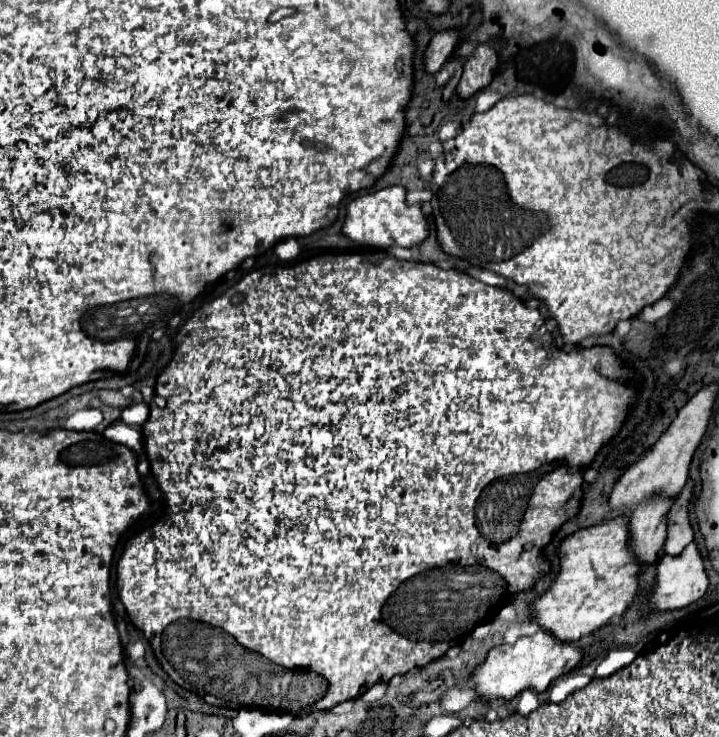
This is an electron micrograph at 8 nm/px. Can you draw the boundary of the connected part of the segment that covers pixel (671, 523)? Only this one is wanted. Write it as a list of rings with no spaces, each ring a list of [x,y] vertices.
[[[687,481],[685,489],[673,499],[673,505],[667,513],[667,539],[663,551],[673,557],[677,557],[693,541],[693,529],[689,525],[689,513],[687,513],[691,489],[693,481]]]

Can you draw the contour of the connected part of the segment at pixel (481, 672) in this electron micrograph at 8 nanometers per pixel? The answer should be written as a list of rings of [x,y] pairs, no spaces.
[[[537,631],[535,635],[519,637],[513,645],[493,647],[487,653],[485,661],[479,663],[471,671],[471,679],[475,683],[473,689],[481,701],[493,701],[493,699],[511,701],[525,689],[543,693],[543,691],[547,691],[551,681],[569,673],[579,661],[581,661],[581,651],[577,647],[557,641],[547,631]]]

